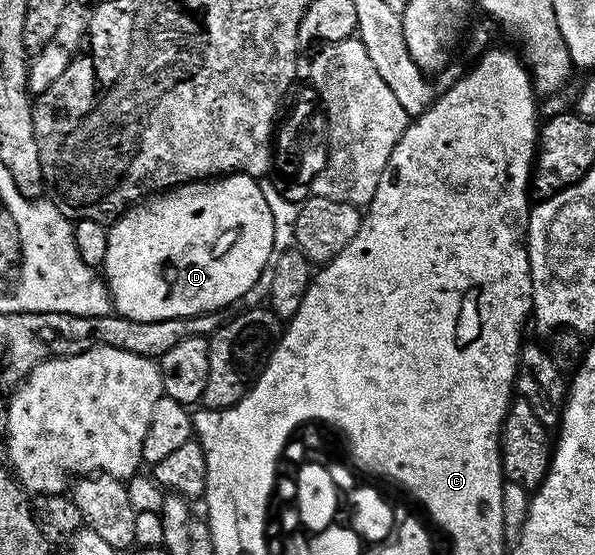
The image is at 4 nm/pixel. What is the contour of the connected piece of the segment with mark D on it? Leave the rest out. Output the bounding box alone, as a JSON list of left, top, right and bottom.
[104,174,278,321]

